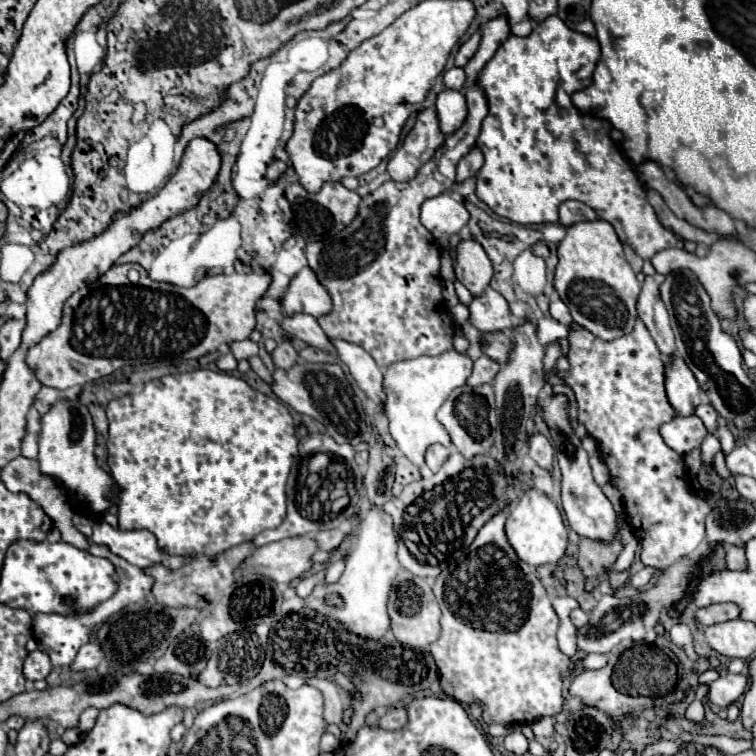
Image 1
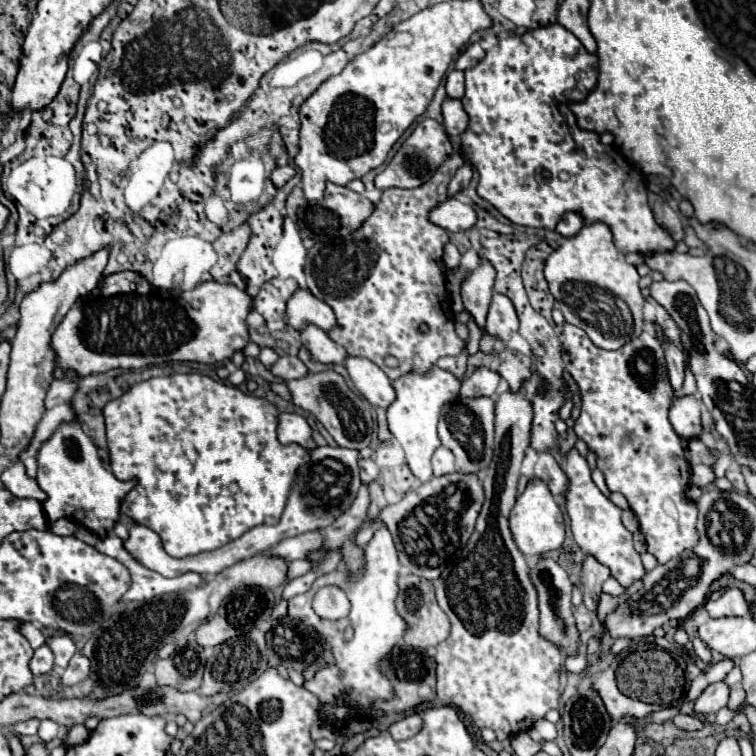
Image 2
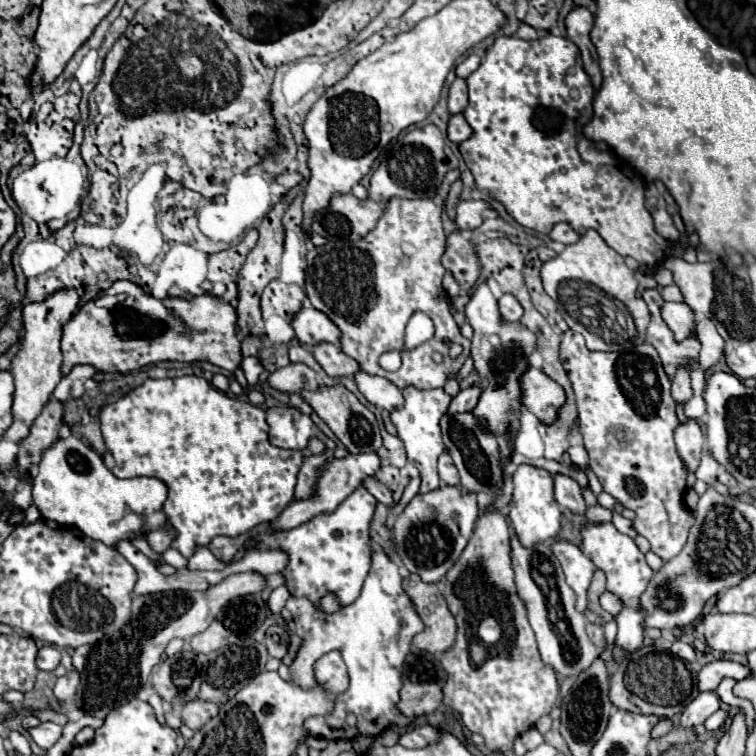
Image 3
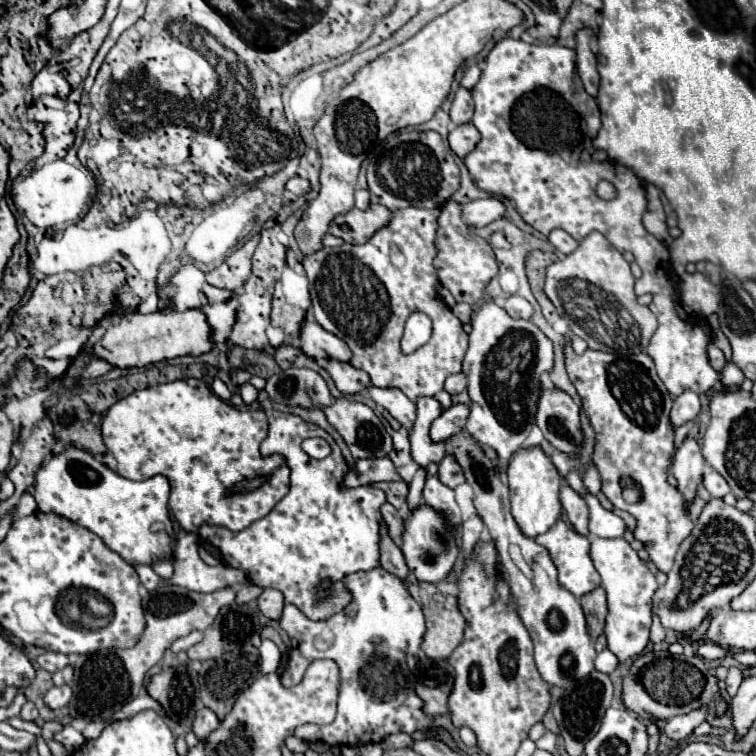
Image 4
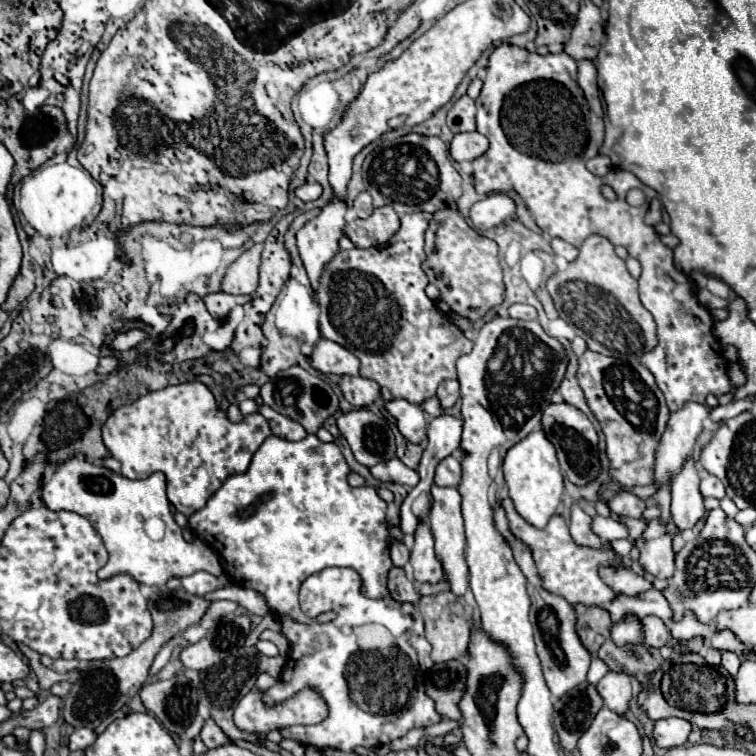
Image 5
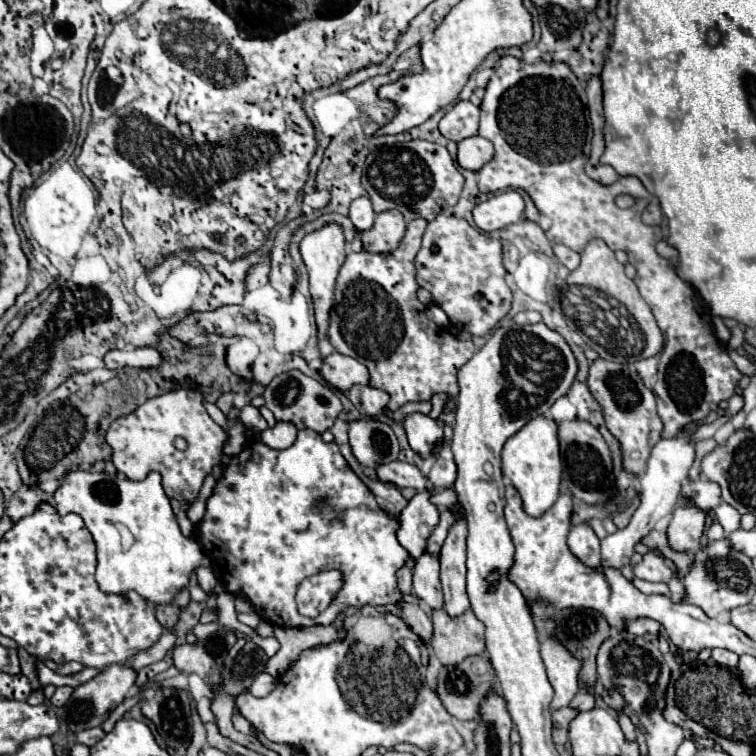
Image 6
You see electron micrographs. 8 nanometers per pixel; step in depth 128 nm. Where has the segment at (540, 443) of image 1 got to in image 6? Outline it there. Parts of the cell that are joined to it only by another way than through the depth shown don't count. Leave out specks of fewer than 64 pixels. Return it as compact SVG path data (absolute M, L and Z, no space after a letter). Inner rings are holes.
M580 524L570 530L568 548L588 568L600 566L600 540L596 538L588 524Z

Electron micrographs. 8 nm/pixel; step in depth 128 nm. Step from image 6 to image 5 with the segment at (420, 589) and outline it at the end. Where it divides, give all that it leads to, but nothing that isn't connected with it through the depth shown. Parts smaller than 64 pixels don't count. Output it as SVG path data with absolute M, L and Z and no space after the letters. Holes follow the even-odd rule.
M420 524L414 536L414 548L410 552L410 564L414 570L414 580L416 582L428 582L428 584L438 584L444 578L442 566L436 560L434 554L434 542L430 528L426 524Z

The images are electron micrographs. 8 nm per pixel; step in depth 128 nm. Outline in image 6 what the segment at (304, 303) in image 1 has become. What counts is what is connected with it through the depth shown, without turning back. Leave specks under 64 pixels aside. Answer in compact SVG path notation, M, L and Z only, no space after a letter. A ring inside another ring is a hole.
M338 352L324 358L322 376L330 386L342 392L348 392L356 384L370 384L368 368L350 356L340 356Z

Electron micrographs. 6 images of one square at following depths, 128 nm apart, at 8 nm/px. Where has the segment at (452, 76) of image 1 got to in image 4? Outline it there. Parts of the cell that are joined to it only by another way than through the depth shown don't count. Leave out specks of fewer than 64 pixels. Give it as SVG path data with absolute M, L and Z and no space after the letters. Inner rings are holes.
M458 88L454 100L452 100L452 108L450 108L450 118L456 126L460 124L468 124L472 120L474 114L474 100L470 90L466 88Z

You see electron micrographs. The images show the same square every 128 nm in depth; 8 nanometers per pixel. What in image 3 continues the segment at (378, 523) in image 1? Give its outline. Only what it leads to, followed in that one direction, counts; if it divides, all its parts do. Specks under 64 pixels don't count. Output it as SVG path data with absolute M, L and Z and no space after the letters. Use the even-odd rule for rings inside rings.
M374 552L372 560L378 566L368 572L362 592L356 602L340 612L328 616L324 612L316 612L312 604L304 598L288 598L282 618L288 628L302 638L302 644L296 652L296 658L290 664L292 682L300 688L312 688L316 684L312 676L312 664L316 656L324 656L326 652L340 650L350 674L350 688L338 696L336 708L326 718L310 718L304 724L304 732L314 738L326 740L352 740L356 736L378 736L388 726L406 728L412 724L396 706L400 702L400 688L402 688L402 670L406 652L410 652L412 638L424 630L424 622L416 614L412 600L402 590L402 578L398 574L398 566L384 554ZM336 710L346 716L354 716L354 724L342 724L336 718Z

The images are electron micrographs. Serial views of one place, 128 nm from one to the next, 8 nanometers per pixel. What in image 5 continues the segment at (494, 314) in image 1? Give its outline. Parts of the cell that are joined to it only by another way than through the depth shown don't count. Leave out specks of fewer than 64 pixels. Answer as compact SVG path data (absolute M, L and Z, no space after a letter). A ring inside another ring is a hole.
M514 304L508 310L510 318L518 318L518 320L536 320L536 308L528 306L528 304Z

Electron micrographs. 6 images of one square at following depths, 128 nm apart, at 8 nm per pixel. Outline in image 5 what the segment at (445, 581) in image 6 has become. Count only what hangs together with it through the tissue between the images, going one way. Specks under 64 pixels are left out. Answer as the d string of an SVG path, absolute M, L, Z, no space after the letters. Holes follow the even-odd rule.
M432 488L432 510L430 510L430 526L432 534L436 540L436 558L442 564L444 578L450 584L450 592L456 596L464 596L468 590L468 566L464 558L464 548L466 548L466 538L464 538L464 520L460 512L460 492L456 488Z

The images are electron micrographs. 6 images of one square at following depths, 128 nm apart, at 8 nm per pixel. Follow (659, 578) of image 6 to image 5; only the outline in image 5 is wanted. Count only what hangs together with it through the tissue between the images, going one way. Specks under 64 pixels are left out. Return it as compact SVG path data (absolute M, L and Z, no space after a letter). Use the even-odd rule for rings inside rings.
M648 520L646 532L636 540L640 550L640 566L654 578L670 578L674 574L674 552L672 552L672 534L678 528L670 522L668 526L660 520Z

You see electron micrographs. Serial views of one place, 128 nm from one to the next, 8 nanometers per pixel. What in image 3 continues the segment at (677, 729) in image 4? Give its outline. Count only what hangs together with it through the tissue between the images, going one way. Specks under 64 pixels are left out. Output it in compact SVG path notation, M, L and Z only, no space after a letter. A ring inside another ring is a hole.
M700 692L698 698L694 698L686 710L682 712L680 716L680 726L684 728L694 728L694 726L700 726L704 724L704 720L708 716L712 716L716 710L720 708L720 700L716 694L712 692Z

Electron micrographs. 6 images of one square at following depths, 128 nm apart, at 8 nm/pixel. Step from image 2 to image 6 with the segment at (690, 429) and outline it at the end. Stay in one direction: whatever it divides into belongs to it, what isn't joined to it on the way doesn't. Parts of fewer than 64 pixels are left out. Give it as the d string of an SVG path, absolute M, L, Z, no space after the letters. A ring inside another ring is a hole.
M680 500L666 532L670 548L676 552L696 554L700 550L700 536L704 532L704 520L706 520L704 512L696 512L692 504Z

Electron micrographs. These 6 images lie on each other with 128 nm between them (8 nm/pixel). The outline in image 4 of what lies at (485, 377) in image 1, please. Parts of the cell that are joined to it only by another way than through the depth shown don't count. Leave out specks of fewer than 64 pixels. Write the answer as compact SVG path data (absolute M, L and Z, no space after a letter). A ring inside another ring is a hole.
M454 404L446 412L442 412L430 428L432 442L446 442L454 434L464 430L464 424L468 420L468 406L466 404Z

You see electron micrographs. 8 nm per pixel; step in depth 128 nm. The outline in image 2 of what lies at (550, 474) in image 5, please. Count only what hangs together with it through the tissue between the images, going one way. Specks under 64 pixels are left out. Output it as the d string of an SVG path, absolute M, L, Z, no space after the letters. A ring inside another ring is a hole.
M532 478L526 490L516 498L516 504L510 512L510 530L522 554L546 554L562 546L564 542L562 510L554 502L554 496L550 494L548 486L540 478Z

